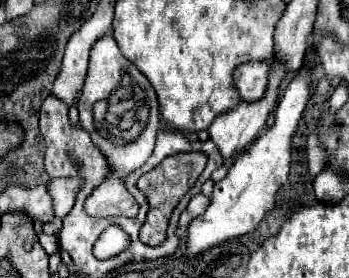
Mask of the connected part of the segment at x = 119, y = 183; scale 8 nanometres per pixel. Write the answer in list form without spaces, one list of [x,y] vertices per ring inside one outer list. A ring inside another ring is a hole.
[[[111,35],[99,39],[91,49],[89,73],[85,77],[77,107],[79,107],[79,125],[91,135],[91,141],[105,155],[109,165],[107,177],[85,199],[83,205],[85,213],[89,217],[111,217],[111,215],[135,217],[139,205],[135,197],[127,191],[125,179],[139,165],[143,165],[143,161],[147,161],[153,153],[155,135],[159,131],[159,103],[149,79],[121,55]],[[101,101],[105,103],[103,113],[97,107],[97,103]]]

